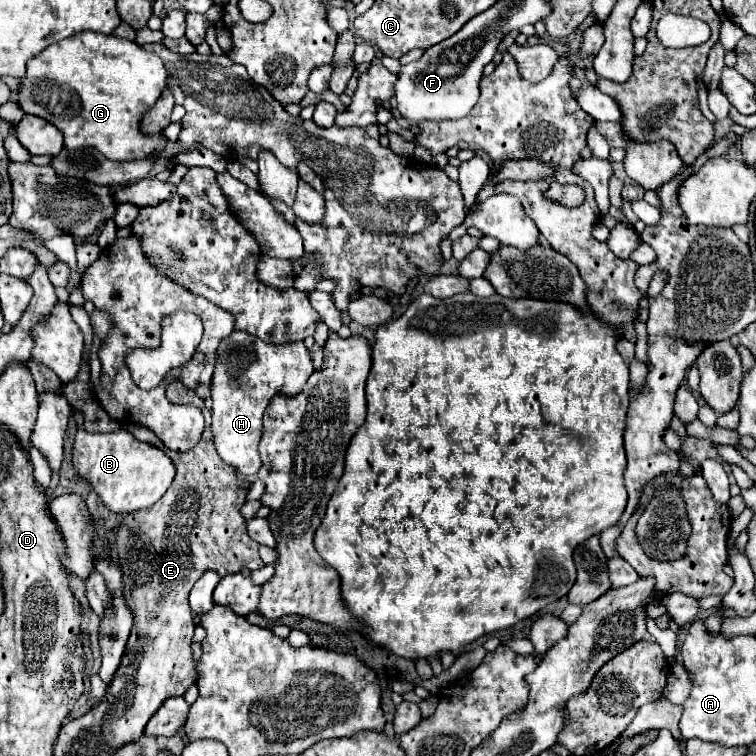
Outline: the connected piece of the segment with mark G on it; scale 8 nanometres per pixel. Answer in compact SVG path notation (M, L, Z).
M80 32L58 44L50 44L50 48L28 60L26 74L20 78L16 102L26 114L52 122L64 134L66 148L96 148L110 160L142 160L154 152L160 136L142 134L140 120L144 112L150 110L160 98L164 86L166 68L154 52L148 52L136 42L112 34L106 36L98 32Z

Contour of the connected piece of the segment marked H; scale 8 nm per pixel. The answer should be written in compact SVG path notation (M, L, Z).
M240 330L226 336L216 350L216 368L210 384L214 402L212 432L220 458L234 466L242 476L254 476L262 466L258 444L262 436L262 414L268 402L278 392L288 396L302 392L312 372L312 360L304 342L276 346Z

